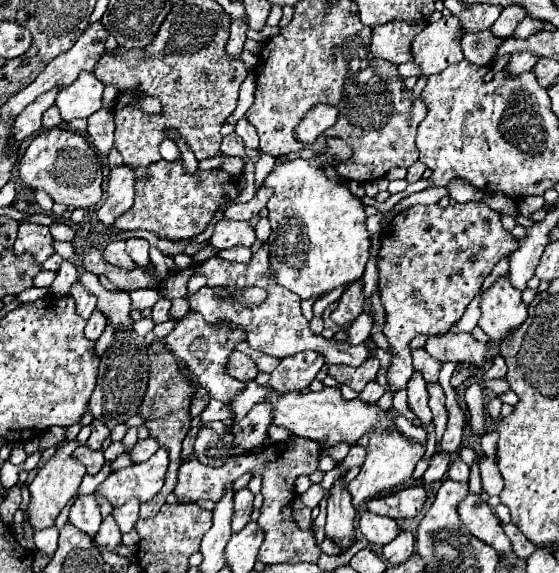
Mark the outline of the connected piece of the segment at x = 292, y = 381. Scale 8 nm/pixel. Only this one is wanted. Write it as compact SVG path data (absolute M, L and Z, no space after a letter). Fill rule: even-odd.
M298 352L296 356L288 356L280 360L278 368L268 380L268 386L276 388L282 394L302 390L316 378L322 364L324 356L320 356L318 352Z

